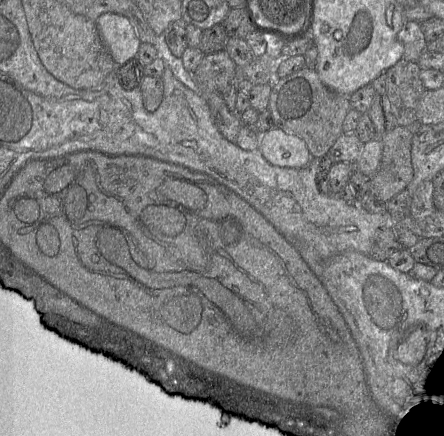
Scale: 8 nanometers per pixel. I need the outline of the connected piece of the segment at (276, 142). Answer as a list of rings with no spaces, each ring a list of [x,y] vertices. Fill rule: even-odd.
[[[275,127],[259,136],[258,149],[270,164],[281,167],[305,167],[312,158],[301,138]]]

